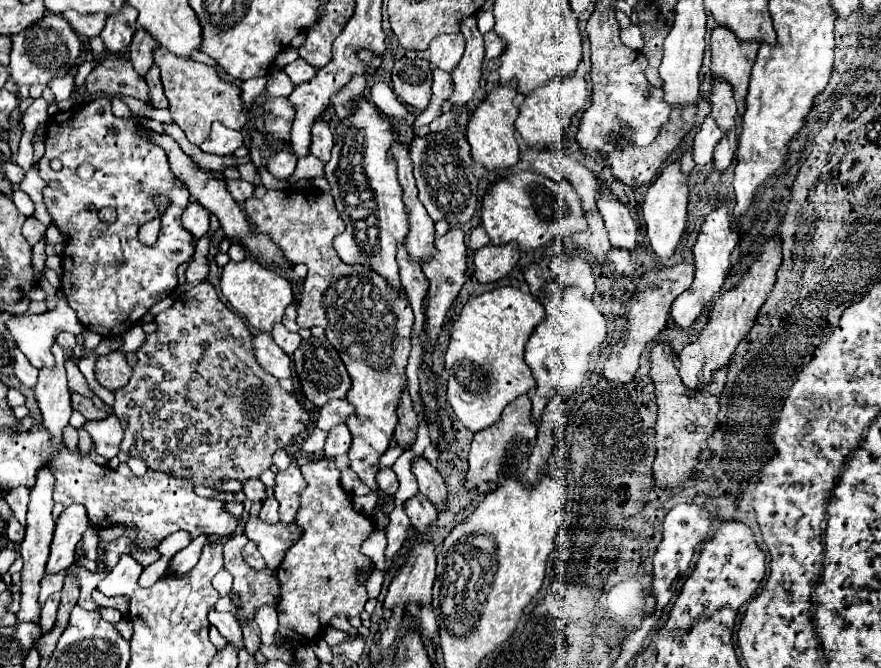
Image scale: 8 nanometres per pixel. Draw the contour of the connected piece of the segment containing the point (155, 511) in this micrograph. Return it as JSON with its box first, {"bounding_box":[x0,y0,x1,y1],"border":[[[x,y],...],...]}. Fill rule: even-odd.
{"bounding_box":[52,447,238,569],"border":[[[62,447],[60,455],[52,459],[52,467],[56,471],[54,501],[64,507],[82,503],[88,509],[88,517],[94,527],[104,529],[124,525],[124,535],[116,543],[104,547],[108,569],[116,565],[122,553],[128,553],[130,545],[150,549],[158,547],[166,535],[178,529],[186,529],[192,537],[198,537],[202,533],[234,533],[238,525],[238,519],[224,509],[224,501],[198,497],[188,479],[172,479],[172,475],[158,471],[148,471],[144,477],[134,477],[126,463],[120,463],[118,469],[108,469],[96,465],[90,457],[80,457],[78,449],[68,451],[66,447]],[[132,527],[138,527],[138,533],[134,533]]]}

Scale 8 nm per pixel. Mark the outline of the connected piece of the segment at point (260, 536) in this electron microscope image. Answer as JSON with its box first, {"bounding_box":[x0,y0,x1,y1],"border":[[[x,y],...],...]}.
{"bounding_box":[246,517,300,569],"border":[[[248,517],[246,523],[246,531],[250,541],[254,541],[258,545],[258,551],[262,553],[268,569],[276,569],[280,567],[288,547],[292,547],[292,543],[296,543],[300,539],[300,527],[296,527],[296,523],[276,523],[276,525],[268,525],[260,519],[252,519]]]}

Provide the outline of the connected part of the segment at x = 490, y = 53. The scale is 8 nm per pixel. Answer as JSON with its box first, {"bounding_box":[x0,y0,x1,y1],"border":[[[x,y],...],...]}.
{"bounding_box":[484,31,504,61],"border":[[[490,31],[490,33],[484,35],[484,47],[486,47],[486,59],[496,61],[504,43],[500,43],[500,39],[494,35],[494,31]]]}

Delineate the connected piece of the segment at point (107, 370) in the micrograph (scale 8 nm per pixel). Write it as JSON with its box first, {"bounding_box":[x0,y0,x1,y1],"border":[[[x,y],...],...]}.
{"bounding_box":[96,353,130,391],"border":[[[108,353],[106,357],[98,357],[96,361],[96,381],[110,389],[116,391],[118,387],[124,387],[130,379],[130,367],[124,359],[122,353]]]}

